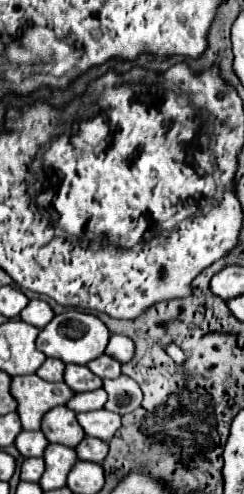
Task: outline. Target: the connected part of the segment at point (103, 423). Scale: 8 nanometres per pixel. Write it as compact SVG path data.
M107 409L79 413L77 421L89 437L97 437L103 441L109 441L117 433L117 429L121 429L121 415Z

